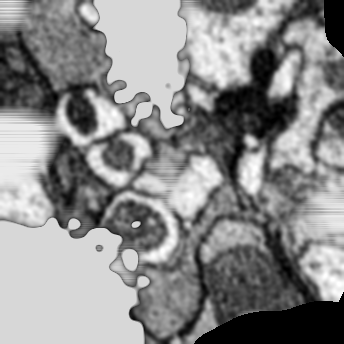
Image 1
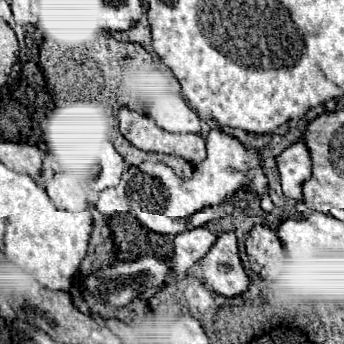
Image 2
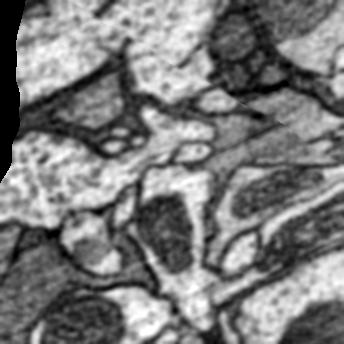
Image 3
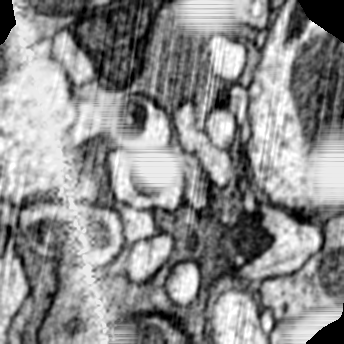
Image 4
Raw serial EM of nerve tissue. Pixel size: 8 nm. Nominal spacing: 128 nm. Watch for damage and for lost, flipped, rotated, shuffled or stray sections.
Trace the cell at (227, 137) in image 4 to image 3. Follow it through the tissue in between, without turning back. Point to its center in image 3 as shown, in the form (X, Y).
(240, 255)

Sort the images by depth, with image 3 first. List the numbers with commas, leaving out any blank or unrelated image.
3, 2, 4, 1

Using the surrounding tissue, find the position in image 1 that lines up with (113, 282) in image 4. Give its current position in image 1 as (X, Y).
(183, 251)

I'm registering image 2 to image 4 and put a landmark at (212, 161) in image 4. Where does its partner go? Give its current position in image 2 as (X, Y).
(178, 141)

